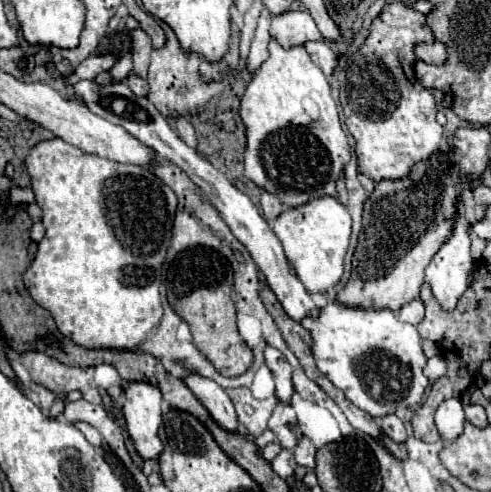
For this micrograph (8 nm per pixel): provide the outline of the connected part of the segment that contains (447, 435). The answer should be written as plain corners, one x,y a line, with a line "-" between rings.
449,398
439,404
435,412
435,426
441,438
447,442
453,442
455,438
459,438
459,434
463,434
465,412
463,412
459,398

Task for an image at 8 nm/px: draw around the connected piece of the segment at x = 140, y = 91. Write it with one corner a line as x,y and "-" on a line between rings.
129,74
129,78
127,78
127,86
129,86
137,96
147,96
147,92
149,92
149,84
147,84
147,80
143,80
143,78
135,76
135,74

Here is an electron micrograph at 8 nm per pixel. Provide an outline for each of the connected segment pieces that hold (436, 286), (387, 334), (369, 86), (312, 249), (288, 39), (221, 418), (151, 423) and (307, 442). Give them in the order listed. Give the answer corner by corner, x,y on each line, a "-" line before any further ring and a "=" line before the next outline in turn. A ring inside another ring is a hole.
463,200
457,202
457,212
455,212
455,224
451,230
451,238
437,250
437,254
433,256
431,264
425,270
425,278
431,284
433,296
439,300
439,304
445,310
455,308
459,296
467,290
467,276
473,268
473,256
471,256
471,234
469,234
469,224
465,220
465,204
=
329,302
317,316
301,320
303,328
313,336
313,356
317,368
339,388
345,396
359,406
361,410
369,412
373,418
383,418
387,414
395,414
401,408
411,408
423,400
425,388
429,380
423,376
425,368
425,354
421,350
421,338
415,326
399,322
395,312
391,310
363,310
341,306
337,302
=
391,2
387,4
379,16
373,18
369,26
369,36
363,46
345,60
345,78
341,78
339,100
345,114
345,124
355,138
355,152
359,160
359,170
373,182
381,180
401,180
411,174
417,162
429,160
433,154
441,152
443,142
443,126
435,120
437,104
433,94
419,84
415,78
415,46
417,44
433,44
435,34
431,26
427,26
427,14
413,10
407,2
=
325,196
305,206
291,208
273,222
273,232
283,244
291,270
303,282
307,292
317,294
335,288
335,284
341,280
345,270
343,262
351,236
351,216
347,208
339,204
339,200
=
285,12
273,18
269,28
271,38
275,38
281,46
301,46
307,40
321,40
313,18
309,12
=
191,374
187,378
187,386
199,398
199,402
203,402
203,406
207,406
211,418
215,418
215,422
219,422
219,426
223,426
223,430
239,430
235,406
223,388
219,388
213,380
201,378
197,374
=
147,382
129,384
125,388
123,416
137,454
143,460
159,458
163,452
163,444
159,440
159,426
163,420
159,388
=
301,436
301,438
299,438
299,444
297,444
295,450
293,450
293,456
295,456
295,462
297,462
299,466
313,468
313,466
315,466
315,452
317,452
317,448
315,448
313,440
307,438
307,436

